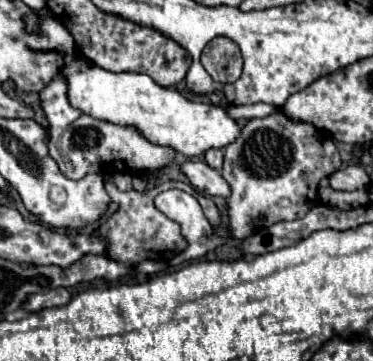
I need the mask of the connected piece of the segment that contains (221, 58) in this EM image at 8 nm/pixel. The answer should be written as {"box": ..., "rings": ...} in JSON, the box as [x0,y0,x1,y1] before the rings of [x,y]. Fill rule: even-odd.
{"box":[202,38,242,82],"rings":[[[214,38],[202,52],[202,66],[216,82],[236,82],[242,74],[242,54],[230,38]]]}

